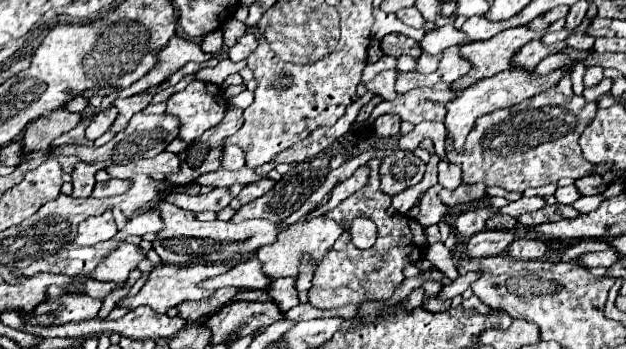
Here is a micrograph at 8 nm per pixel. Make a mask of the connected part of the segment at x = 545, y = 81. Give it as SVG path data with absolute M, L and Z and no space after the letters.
M513 67L509 71L497 73L493 79L483 79L481 83L475 83L471 87L467 87L465 91L461 91L459 97L453 99L453 103L449 103L447 117L445 117L445 127L447 127L447 131L453 139L455 149L461 149L461 145L465 143L465 137L473 129L473 123L475 123L477 117L487 115L495 109L505 109L505 107L517 105L525 99L531 99L533 95L539 95L539 93L555 87L565 73L571 73L571 67L563 67L563 69L551 71L547 75L535 75L533 71L527 71L525 67Z

